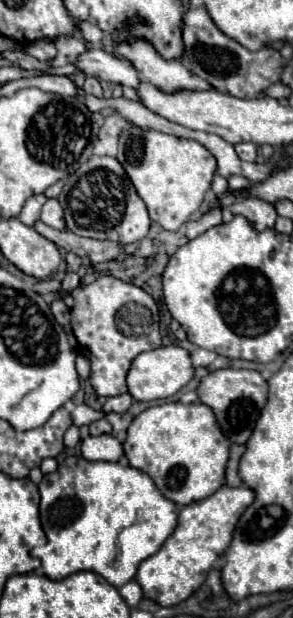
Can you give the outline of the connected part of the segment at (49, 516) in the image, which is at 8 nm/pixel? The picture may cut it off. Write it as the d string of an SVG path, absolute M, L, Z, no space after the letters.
M69 456L53 474L47 474L41 480L39 492L41 524L47 534L47 544L33 548L31 556L41 560L43 574L51 580L63 580L73 572L91 570L109 580L115 588L121 588L135 578L137 564L157 552L157 548L165 542L165 536L173 532L173 524L177 524L177 504L161 496L149 474L125 462L85 462L83 458Z

